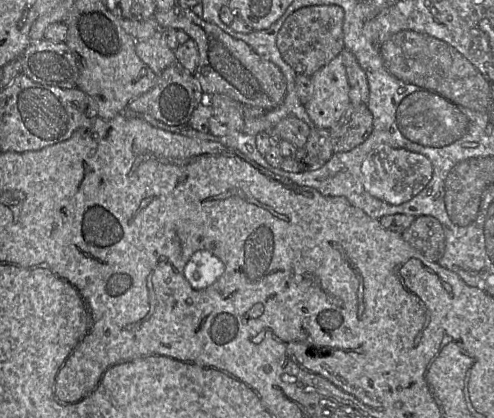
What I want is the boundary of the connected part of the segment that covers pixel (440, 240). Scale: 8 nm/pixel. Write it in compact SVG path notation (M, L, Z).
M419 216L401 234L402 238L432 262L441 259L445 251L445 235L440 222L432 216Z

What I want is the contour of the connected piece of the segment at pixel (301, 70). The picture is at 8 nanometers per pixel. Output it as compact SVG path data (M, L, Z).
M337 5L307 6L295 11L285 20L276 38L282 59L297 74L312 76L344 49L343 20L343 9Z

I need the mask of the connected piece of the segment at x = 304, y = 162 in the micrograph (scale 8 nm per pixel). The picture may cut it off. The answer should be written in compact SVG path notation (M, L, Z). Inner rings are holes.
M314 127L303 147L298 148L295 159L301 171L312 171L322 167L333 155L328 129Z

